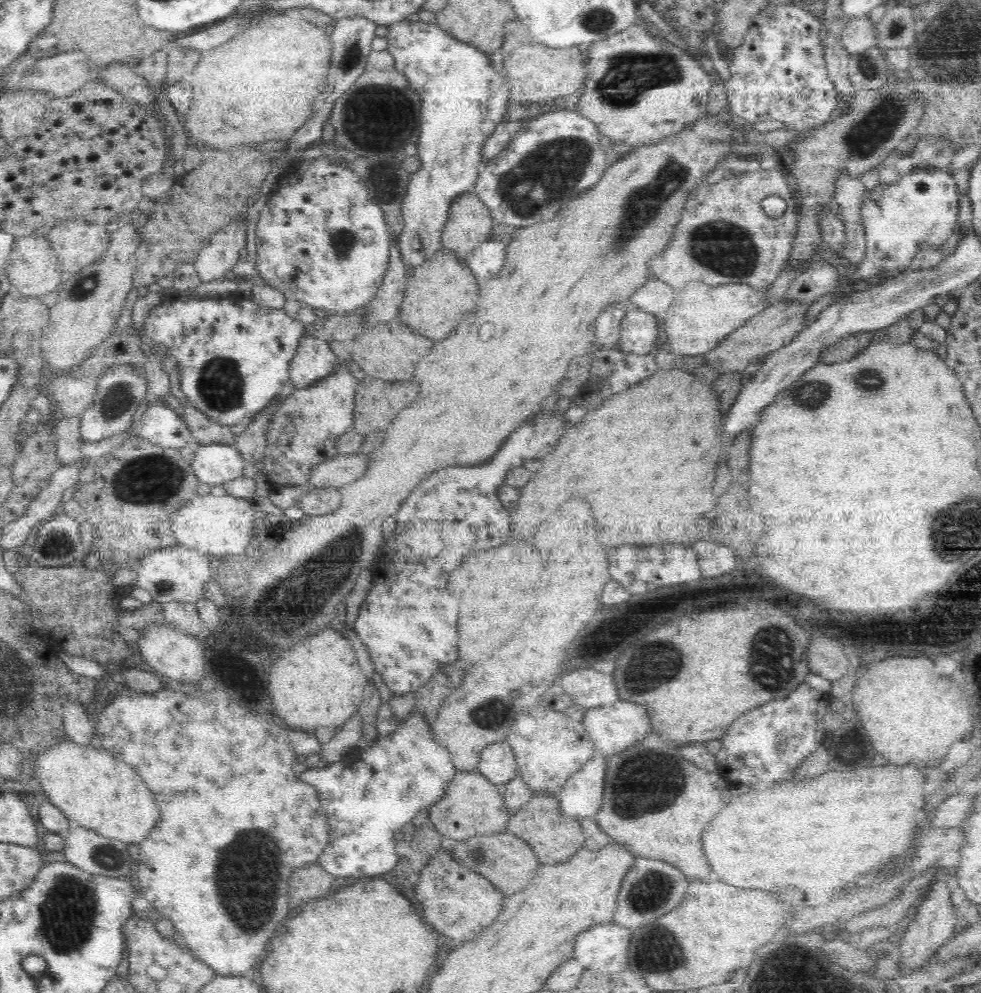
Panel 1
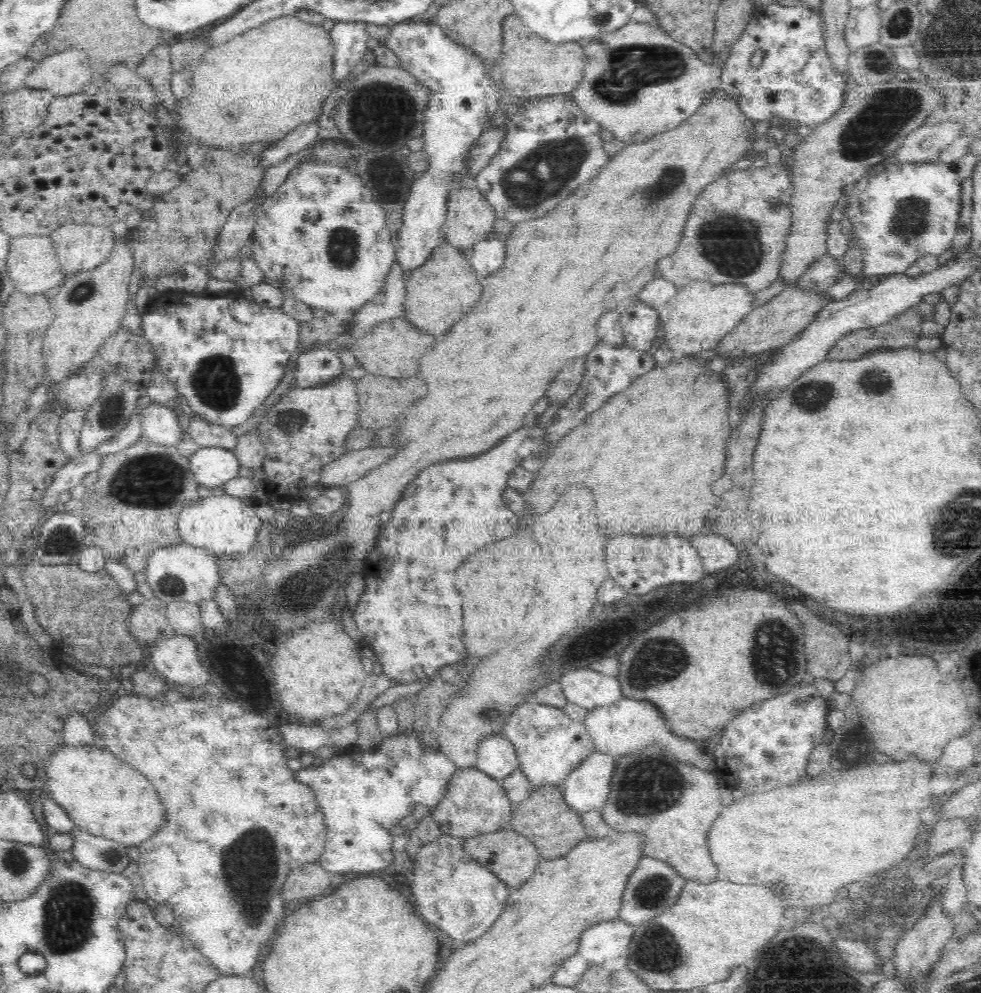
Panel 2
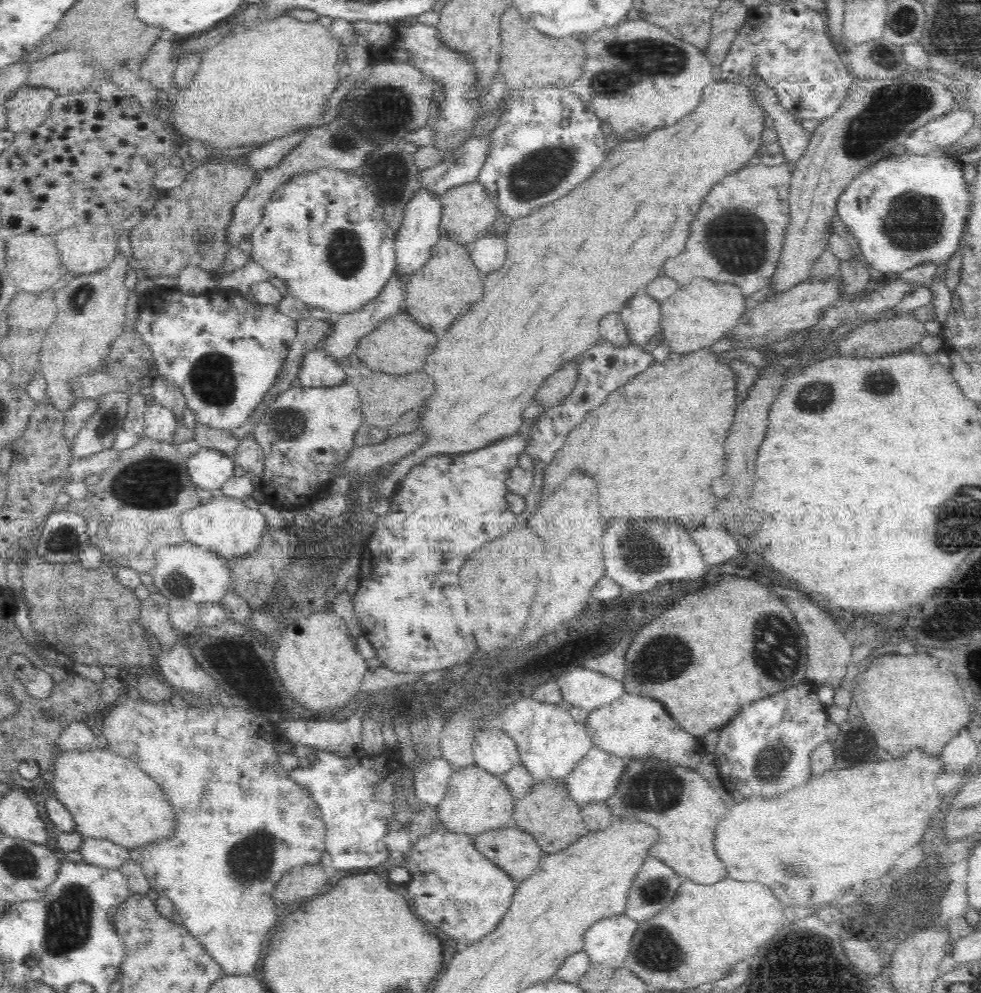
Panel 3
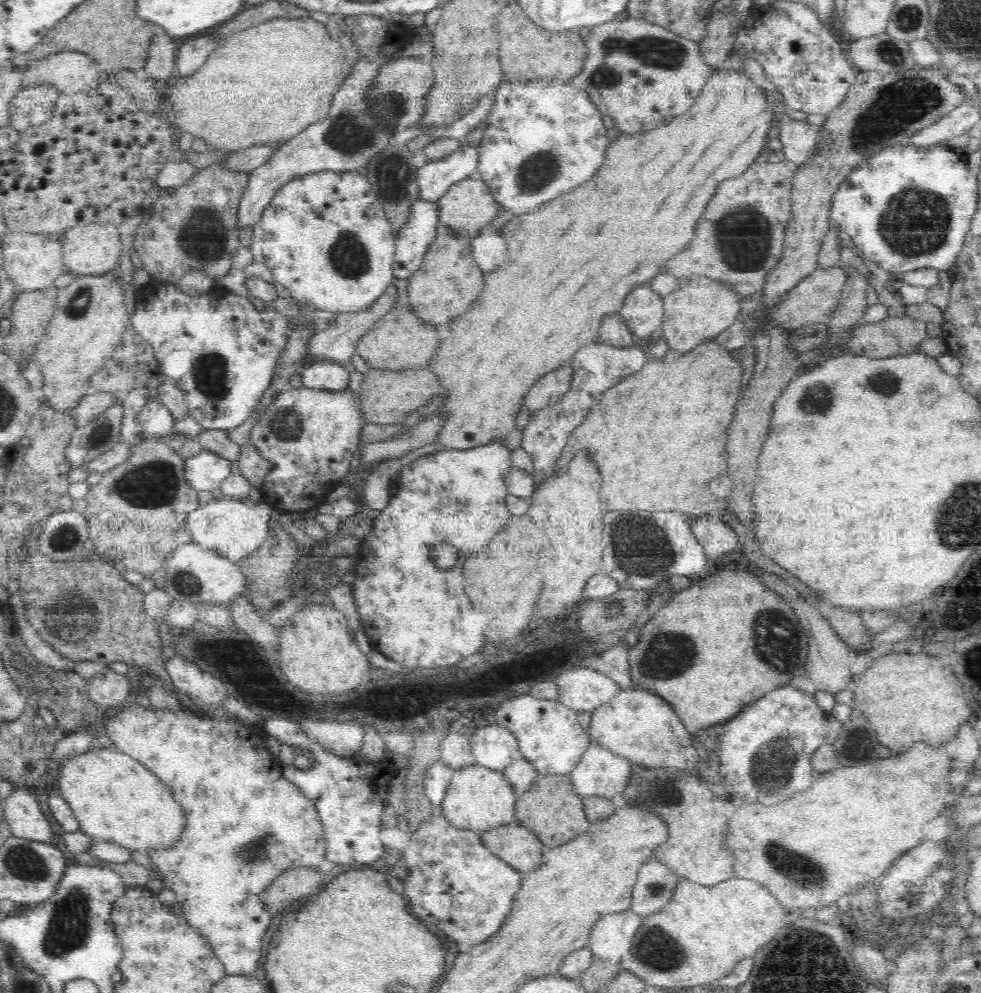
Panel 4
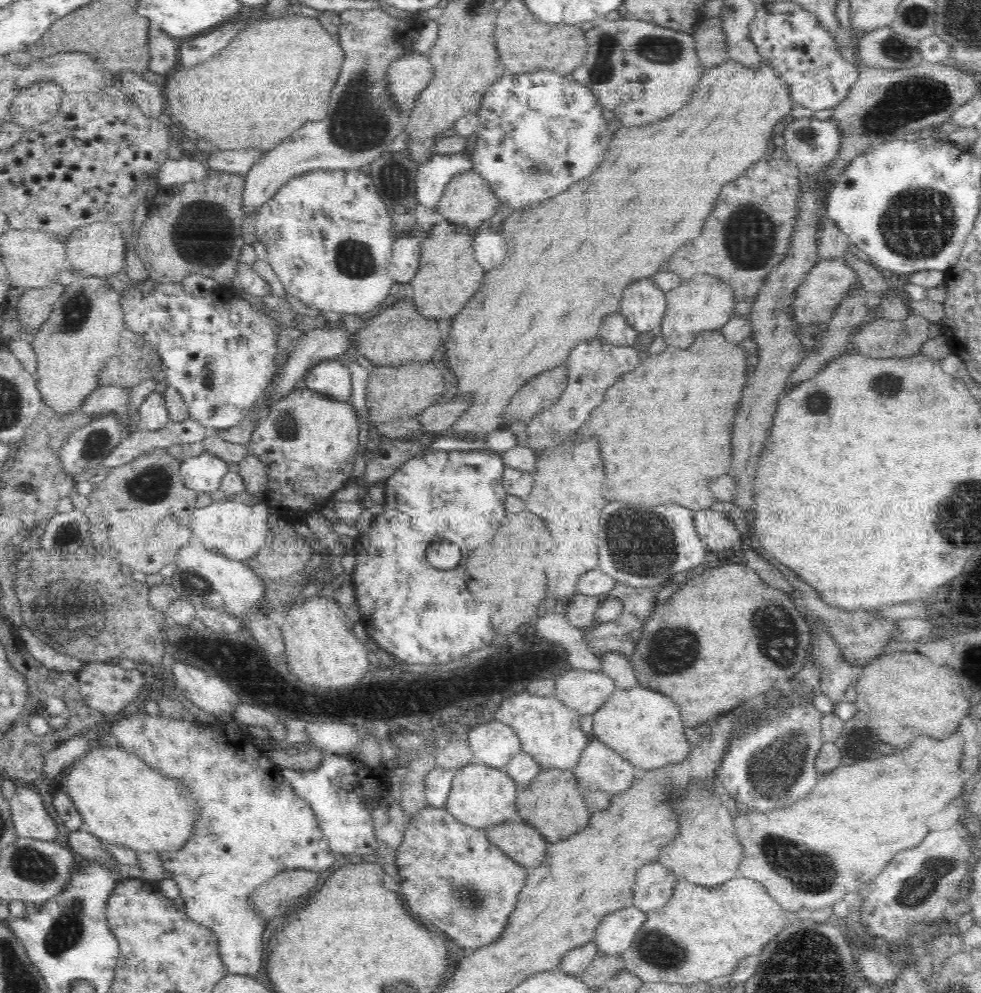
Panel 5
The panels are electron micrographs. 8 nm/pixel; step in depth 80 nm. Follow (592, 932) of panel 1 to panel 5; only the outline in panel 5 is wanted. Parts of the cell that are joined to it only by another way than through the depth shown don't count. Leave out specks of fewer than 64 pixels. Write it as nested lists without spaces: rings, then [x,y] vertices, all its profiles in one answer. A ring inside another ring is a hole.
[[[634,905],[612,911],[597,926],[593,943],[606,954],[623,956],[633,944],[646,918],[647,914],[640,912]]]

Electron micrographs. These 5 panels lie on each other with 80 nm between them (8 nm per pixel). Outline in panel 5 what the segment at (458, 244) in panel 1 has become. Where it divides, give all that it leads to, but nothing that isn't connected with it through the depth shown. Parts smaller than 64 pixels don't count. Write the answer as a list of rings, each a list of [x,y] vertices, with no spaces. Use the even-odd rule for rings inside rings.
[[[474,170],[460,172],[446,185],[436,210],[442,218],[463,225],[470,233],[494,216],[500,202],[488,181]]]

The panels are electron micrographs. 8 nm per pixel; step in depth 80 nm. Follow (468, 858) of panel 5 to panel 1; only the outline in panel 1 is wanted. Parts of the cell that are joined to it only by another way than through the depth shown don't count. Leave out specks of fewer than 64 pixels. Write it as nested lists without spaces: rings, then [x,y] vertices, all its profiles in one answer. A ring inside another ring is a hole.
[[[446,845],[440,847],[438,854],[430,858],[428,866],[422,868],[416,896],[422,904],[422,920],[428,920],[438,932],[448,938],[468,942],[490,926],[498,916],[502,908],[502,894],[482,876],[468,872],[467,868],[462,868],[461,864],[450,858],[448,848]]]

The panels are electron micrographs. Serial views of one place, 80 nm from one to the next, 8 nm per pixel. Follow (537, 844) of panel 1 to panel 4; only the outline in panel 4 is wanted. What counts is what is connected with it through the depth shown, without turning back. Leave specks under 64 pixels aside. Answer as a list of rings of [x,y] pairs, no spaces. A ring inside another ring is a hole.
[[[569,774],[540,775],[522,797],[518,796],[515,810],[516,822],[528,830],[533,830],[538,840],[541,840],[542,844],[546,844],[548,848],[562,846],[568,840],[576,838],[578,834],[584,833],[584,826],[586,826],[586,831],[590,826],[586,814],[584,814],[584,824],[580,824],[578,797],[580,796],[575,792]]]

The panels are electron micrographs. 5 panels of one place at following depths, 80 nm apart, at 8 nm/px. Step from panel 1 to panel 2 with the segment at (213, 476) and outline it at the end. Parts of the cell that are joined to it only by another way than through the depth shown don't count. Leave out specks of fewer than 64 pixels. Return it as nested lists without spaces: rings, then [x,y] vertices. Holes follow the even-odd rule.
[[[200,447],[189,458],[190,472],[200,486],[222,487],[238,477],[240,463],[233,450],[222,447]]]

